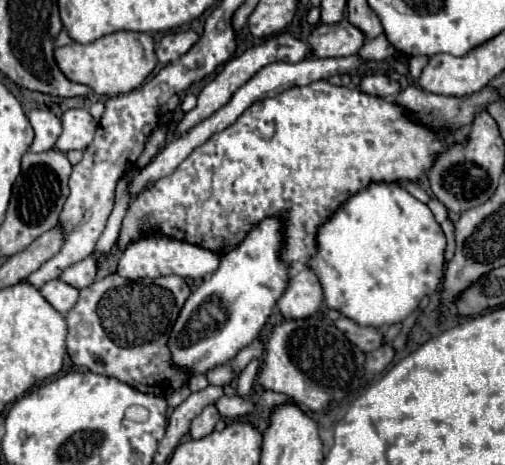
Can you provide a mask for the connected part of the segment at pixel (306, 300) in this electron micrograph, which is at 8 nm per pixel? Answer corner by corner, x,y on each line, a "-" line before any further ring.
303,268
301,272
289,278
289,286
281,300
277,302
279,312
285,318
307,318
319,312
323,304
323,286
311,268

